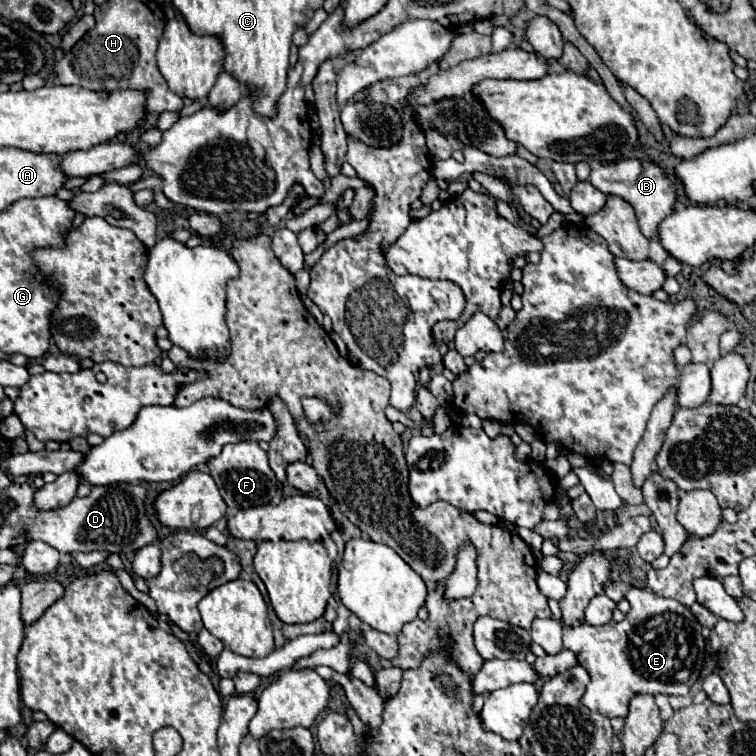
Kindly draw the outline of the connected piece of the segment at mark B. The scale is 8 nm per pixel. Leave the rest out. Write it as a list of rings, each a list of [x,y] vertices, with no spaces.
[[[629,158],[629,160],[619,160],[619,162],[597,166],[591,170],[589,182],[605,194],[615,194],[615,196],[621,196],[627,202],[631,202],[631,206],[637,212],[639,228],[641,228],[643,236],[649,240],[657,238],[661,220],[667,218],[675,210],[677,184],[667,176],[667,172],[657,162],[651,162],[651,160]]]

